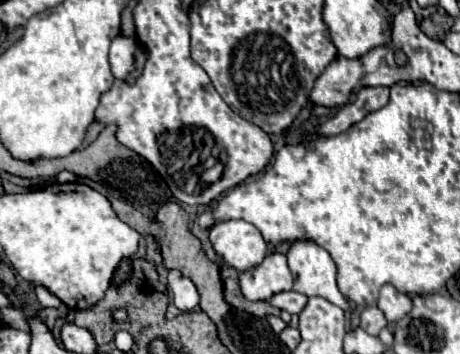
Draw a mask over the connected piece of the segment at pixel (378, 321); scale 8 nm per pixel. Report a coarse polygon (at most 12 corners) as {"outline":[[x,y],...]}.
{"outline":[[368,306],[360,314],[360,326],[378,336],[388,326],[378,306]]}

